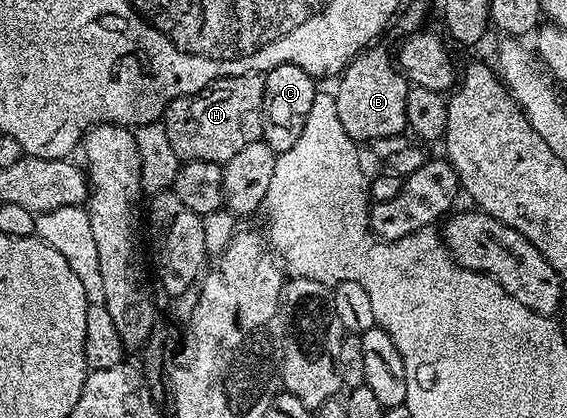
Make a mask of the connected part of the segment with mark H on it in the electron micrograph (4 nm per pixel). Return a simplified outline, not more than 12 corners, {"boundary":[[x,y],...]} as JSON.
{"boundary":[[258,72],[178,96],[161,117],[180,161],[226,164],[263,134]]}

